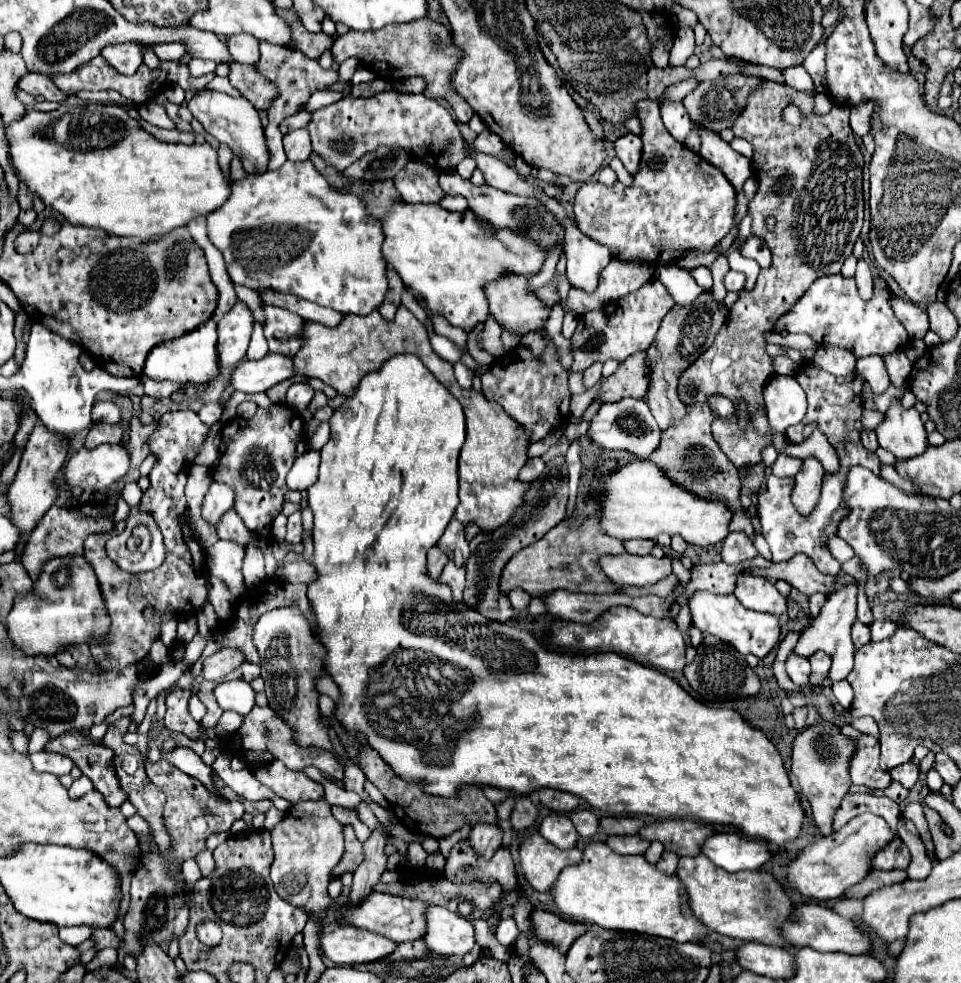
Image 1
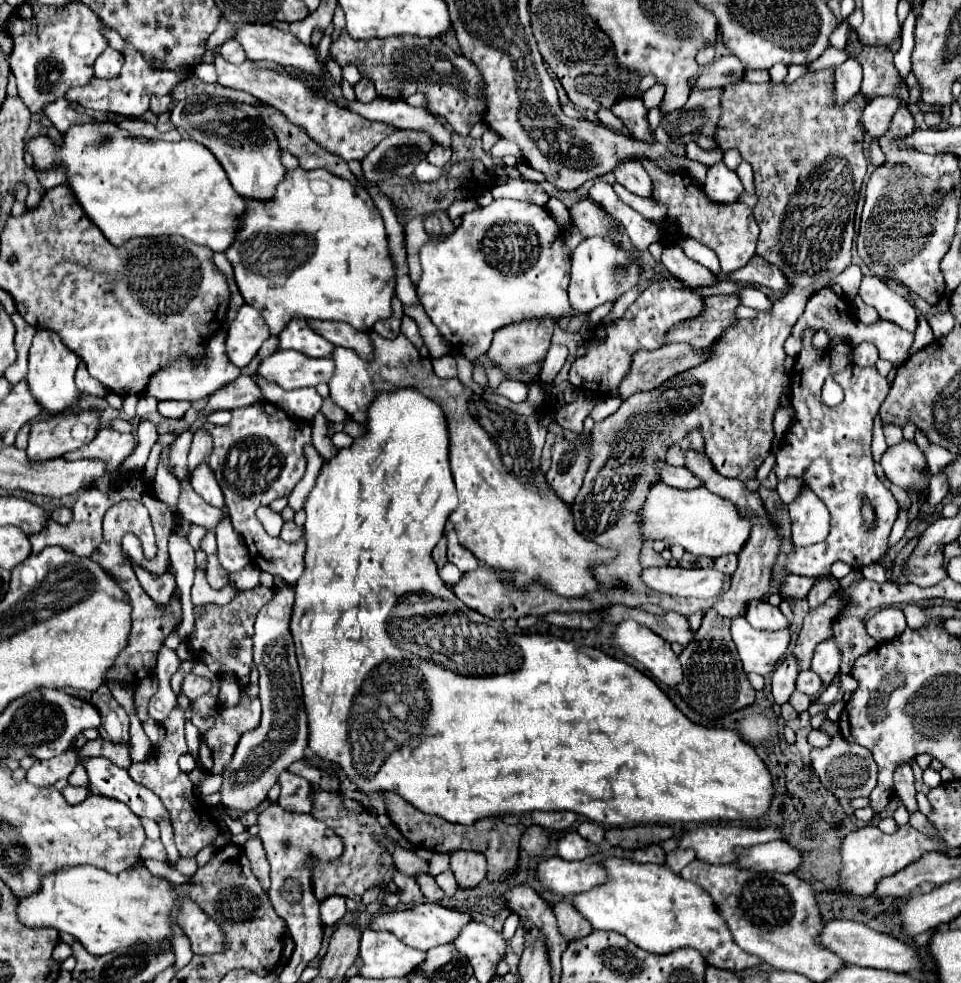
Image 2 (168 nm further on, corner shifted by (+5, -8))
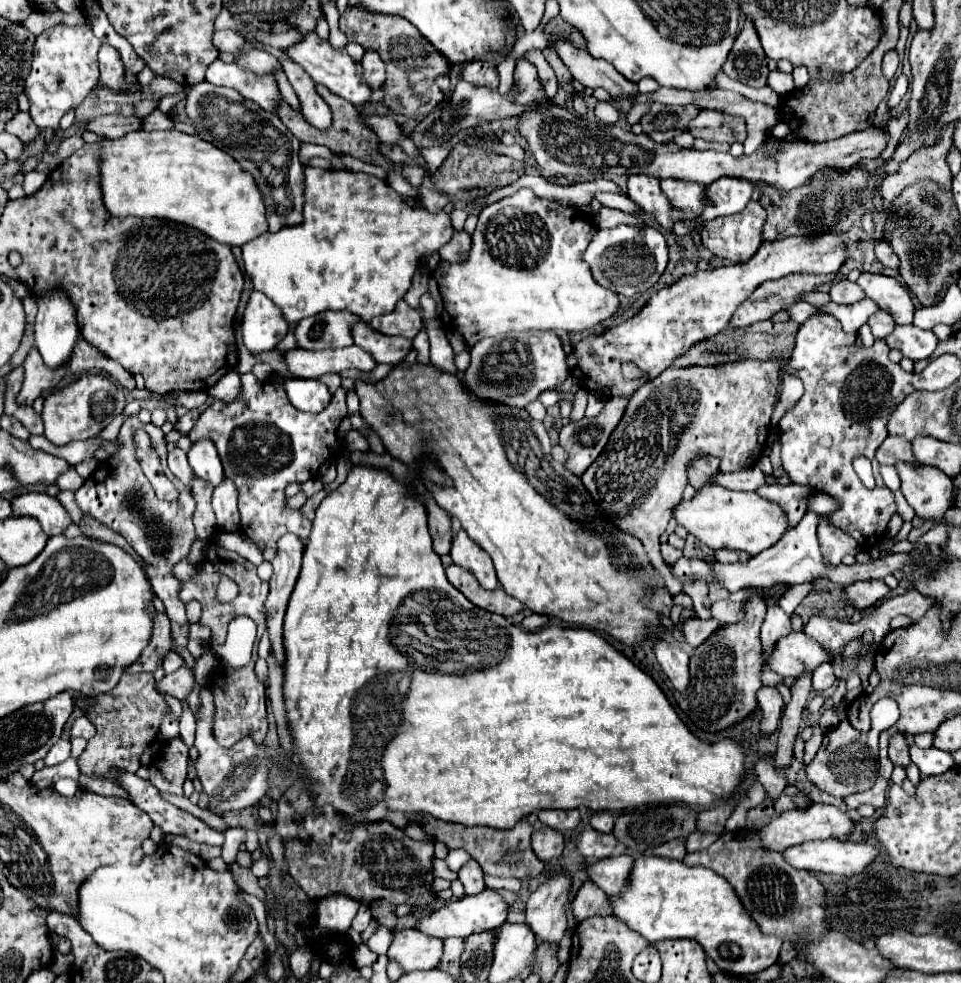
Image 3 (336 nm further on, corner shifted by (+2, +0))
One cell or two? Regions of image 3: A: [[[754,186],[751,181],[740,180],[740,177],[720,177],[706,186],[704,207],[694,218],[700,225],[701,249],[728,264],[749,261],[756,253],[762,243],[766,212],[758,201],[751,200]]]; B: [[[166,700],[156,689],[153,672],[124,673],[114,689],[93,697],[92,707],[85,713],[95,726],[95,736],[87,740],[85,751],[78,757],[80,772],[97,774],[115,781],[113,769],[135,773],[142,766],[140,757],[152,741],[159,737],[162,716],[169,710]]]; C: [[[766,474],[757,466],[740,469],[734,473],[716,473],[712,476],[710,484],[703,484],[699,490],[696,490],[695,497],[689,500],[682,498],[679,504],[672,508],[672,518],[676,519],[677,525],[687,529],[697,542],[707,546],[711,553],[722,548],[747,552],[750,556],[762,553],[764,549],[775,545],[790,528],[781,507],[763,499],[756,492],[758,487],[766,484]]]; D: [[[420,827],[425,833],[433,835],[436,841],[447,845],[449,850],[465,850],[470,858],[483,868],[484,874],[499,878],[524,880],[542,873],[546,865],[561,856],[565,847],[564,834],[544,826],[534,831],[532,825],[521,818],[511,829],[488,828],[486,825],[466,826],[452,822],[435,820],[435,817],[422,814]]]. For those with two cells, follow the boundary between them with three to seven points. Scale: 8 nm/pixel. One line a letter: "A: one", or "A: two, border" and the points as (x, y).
A: two, border (750, 199), (738, 212), (699, 222)
B: one
C: two, border (710, 484), (713, 483), (727, 488), (755, 492)
D: two, border (534, 831), (530, 839), (532, 851), (546, 864)

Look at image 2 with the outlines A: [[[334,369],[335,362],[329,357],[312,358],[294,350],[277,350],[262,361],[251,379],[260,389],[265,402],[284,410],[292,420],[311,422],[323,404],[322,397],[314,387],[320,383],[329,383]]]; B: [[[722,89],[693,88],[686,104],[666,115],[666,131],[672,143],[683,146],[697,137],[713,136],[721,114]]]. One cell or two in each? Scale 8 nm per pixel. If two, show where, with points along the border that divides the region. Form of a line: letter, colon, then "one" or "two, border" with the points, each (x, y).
A: two, border (256, 373), (267, 380), (276, 382), (285, 389), (313, 387)
B: one

